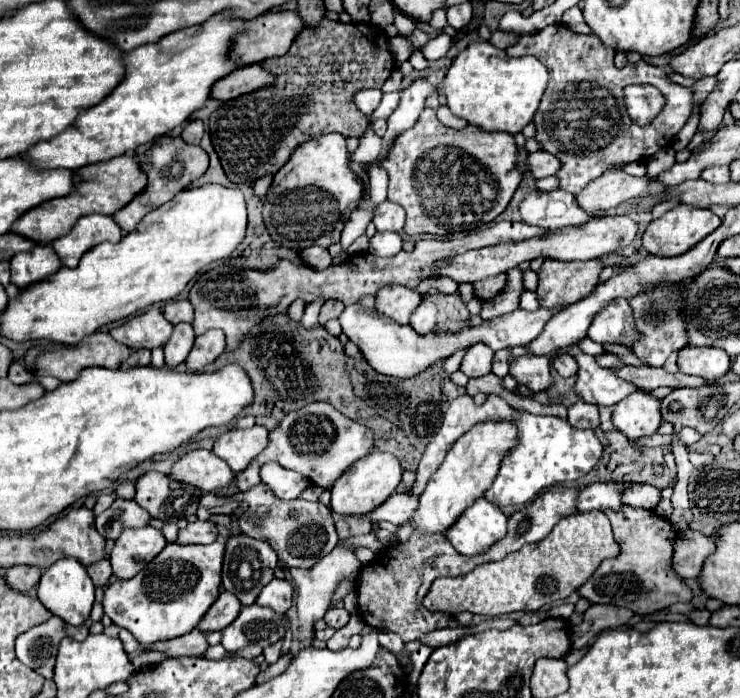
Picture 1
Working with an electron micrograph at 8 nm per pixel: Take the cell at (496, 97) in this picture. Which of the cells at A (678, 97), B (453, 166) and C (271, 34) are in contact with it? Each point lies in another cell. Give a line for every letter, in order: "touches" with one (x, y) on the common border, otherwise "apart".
A: touches (546, 69)
B: touches (490, 131)
C: apart

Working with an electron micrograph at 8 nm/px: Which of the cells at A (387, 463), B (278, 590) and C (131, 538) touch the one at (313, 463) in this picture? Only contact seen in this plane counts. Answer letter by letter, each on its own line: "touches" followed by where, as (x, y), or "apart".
A: touches (350, 466)
B: apart
C: apart

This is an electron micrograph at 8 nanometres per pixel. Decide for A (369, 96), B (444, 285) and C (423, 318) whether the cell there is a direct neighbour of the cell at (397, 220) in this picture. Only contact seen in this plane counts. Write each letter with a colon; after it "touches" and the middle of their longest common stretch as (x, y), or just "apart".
A: apart
B: apart
C: apart

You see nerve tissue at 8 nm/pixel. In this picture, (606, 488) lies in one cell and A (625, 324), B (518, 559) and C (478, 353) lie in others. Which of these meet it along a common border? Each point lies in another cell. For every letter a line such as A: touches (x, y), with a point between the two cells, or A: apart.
A: apart
B: touches (592, 509)
C: apart

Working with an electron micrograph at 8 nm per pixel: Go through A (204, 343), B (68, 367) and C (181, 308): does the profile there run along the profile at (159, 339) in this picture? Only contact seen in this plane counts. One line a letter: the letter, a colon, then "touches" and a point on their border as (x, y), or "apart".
A: apart
B: touches (119, 341)
C: touches (166, 318)

